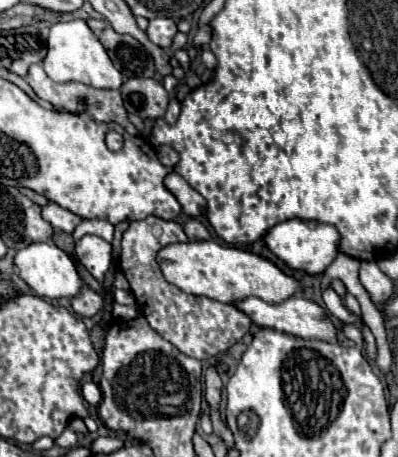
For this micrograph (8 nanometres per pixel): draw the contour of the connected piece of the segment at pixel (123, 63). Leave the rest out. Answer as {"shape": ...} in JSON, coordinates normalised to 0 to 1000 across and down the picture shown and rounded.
{"shape":[[[264,61],[249,74],[254,96],[264,101],[279,136],[314,171],[384,171],[389,136],[379,118],[319,74],[294,74],[284,61]]]}

